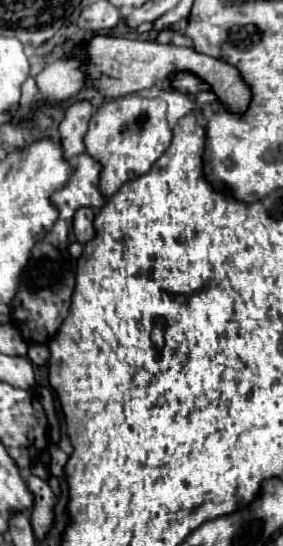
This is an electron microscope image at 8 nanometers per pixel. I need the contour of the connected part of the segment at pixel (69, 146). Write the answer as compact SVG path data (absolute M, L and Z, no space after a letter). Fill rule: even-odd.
M87 99L75 101L73 105L69 105L65 109L65 117L59 123L59 135L61 135L61 143L63 143L67 159L73 159L75 155L85 151L83 135L87 131L87 123L89 123L93 111L95 111L95 107Z

